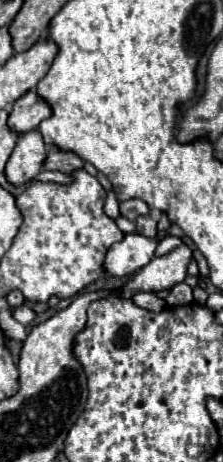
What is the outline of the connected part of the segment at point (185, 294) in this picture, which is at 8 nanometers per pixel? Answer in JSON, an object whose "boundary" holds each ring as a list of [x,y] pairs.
{"boundary":[[[179,283],[179,285],[169,289],[169,295],[167,295],[165,301],[167,301],[169,307],[179,307],[179,305],[193,303],[193,289],[187,283]]]}

